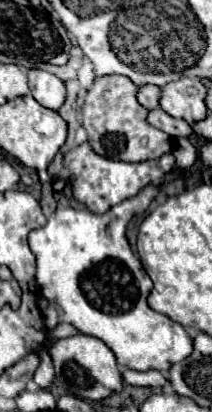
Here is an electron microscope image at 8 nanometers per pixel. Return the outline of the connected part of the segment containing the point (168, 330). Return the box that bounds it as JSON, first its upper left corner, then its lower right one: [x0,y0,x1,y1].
[28,186,194,372]

